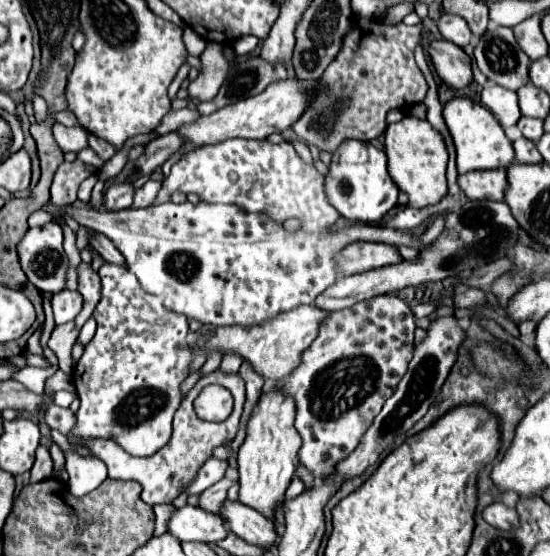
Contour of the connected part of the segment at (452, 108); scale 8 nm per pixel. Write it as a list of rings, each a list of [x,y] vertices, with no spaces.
[[[455,97],[443,107],[443,117],[457,149],[459,175],[469,173],[469,171],[481,171],[481,169],[501,169],[501,167],[507,167],[515,159],[513,143],[507,139],[499,121],[495,121],[495,117],[483,105],[467,97]]]

